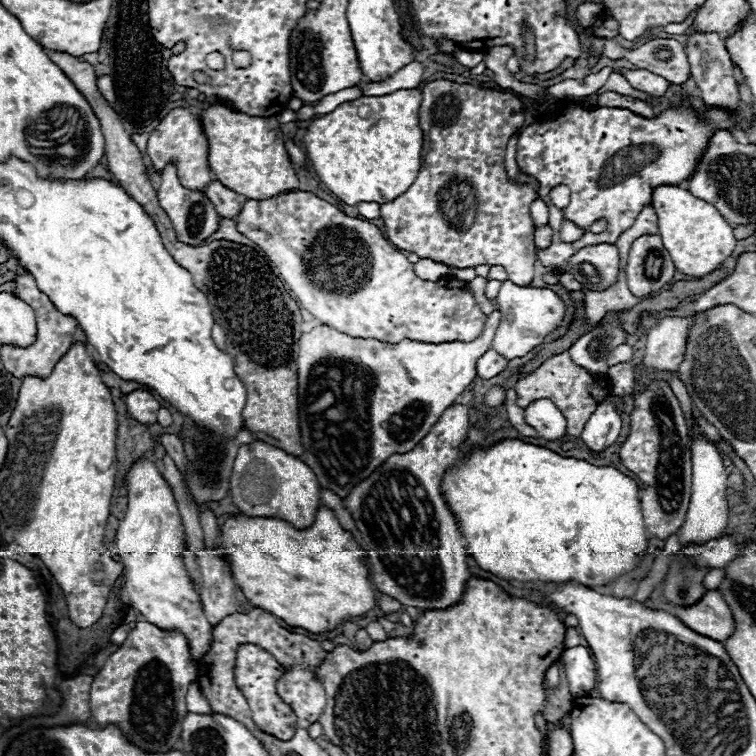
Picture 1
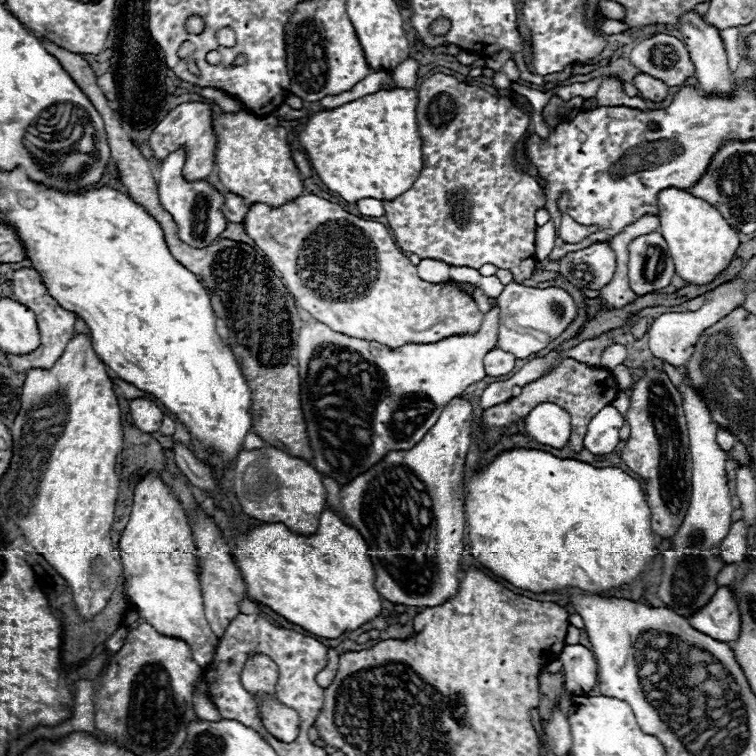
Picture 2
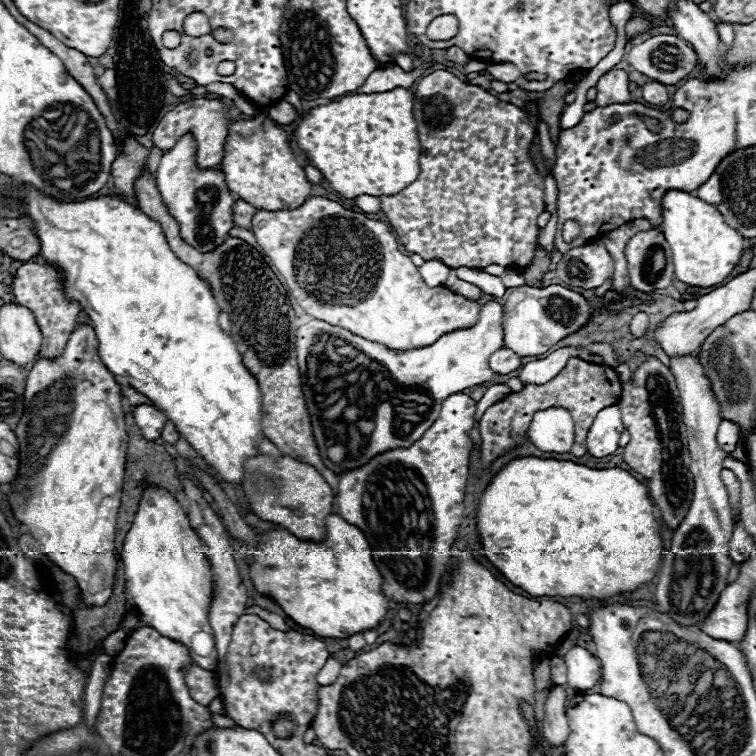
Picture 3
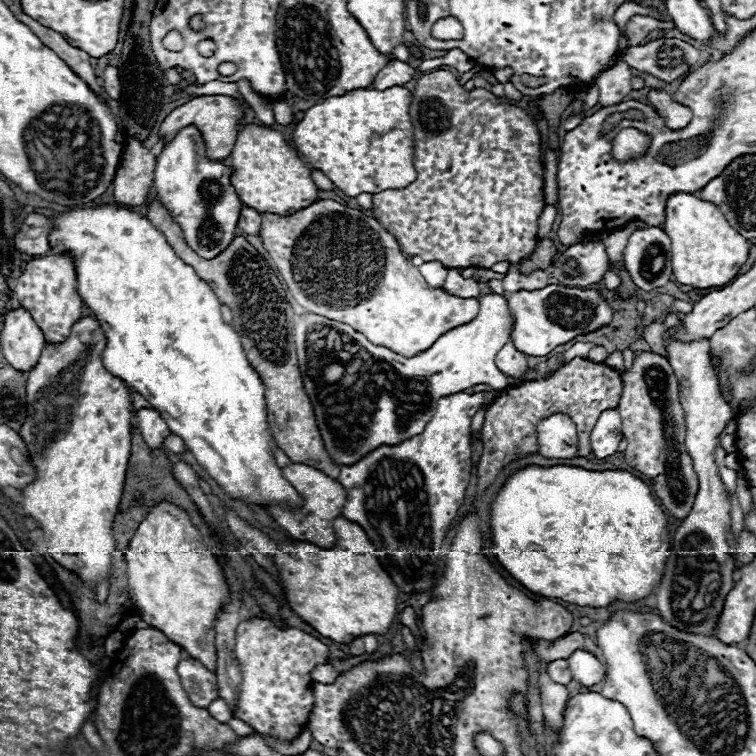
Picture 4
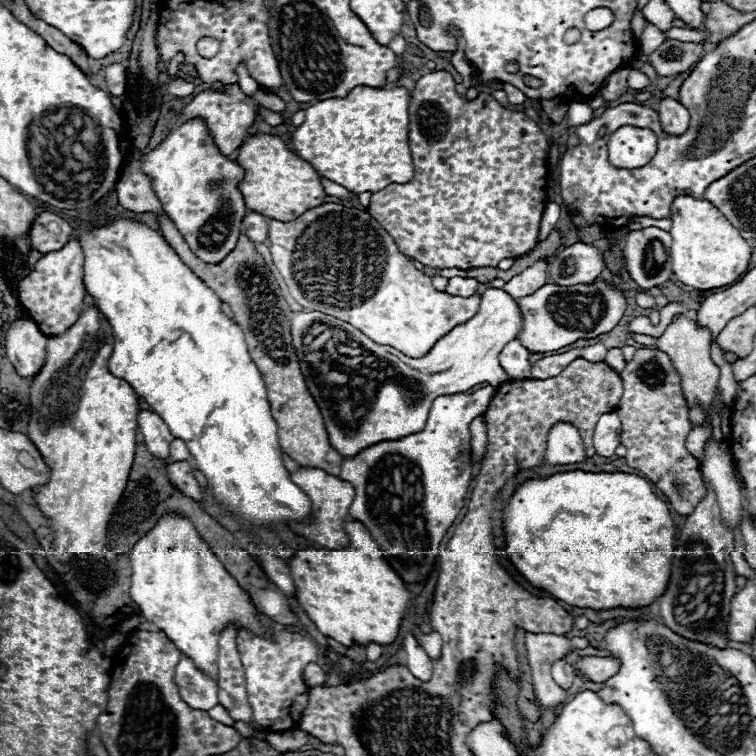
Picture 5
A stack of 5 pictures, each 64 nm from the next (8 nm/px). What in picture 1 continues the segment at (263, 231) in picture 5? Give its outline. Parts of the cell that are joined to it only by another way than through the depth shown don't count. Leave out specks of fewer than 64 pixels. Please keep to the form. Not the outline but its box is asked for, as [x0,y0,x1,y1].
[204,180,242,218]

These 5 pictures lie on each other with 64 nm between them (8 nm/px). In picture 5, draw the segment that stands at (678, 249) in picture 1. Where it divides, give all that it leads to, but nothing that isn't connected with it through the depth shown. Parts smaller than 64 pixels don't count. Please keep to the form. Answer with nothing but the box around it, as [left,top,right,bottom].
[670,196,752,290]

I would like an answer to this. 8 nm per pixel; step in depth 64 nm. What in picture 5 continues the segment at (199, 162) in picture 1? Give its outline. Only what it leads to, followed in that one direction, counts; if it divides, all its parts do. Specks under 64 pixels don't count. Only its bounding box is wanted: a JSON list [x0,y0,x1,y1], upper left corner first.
[178,84,286,156]

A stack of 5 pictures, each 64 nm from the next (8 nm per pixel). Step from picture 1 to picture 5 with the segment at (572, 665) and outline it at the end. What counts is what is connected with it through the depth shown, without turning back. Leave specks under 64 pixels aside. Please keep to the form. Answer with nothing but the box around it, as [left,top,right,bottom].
[576,656,618,682]

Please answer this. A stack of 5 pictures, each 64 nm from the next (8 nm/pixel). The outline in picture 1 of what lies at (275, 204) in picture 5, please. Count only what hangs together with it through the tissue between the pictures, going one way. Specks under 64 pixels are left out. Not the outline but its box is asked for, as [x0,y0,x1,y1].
[200,104,298,200]

